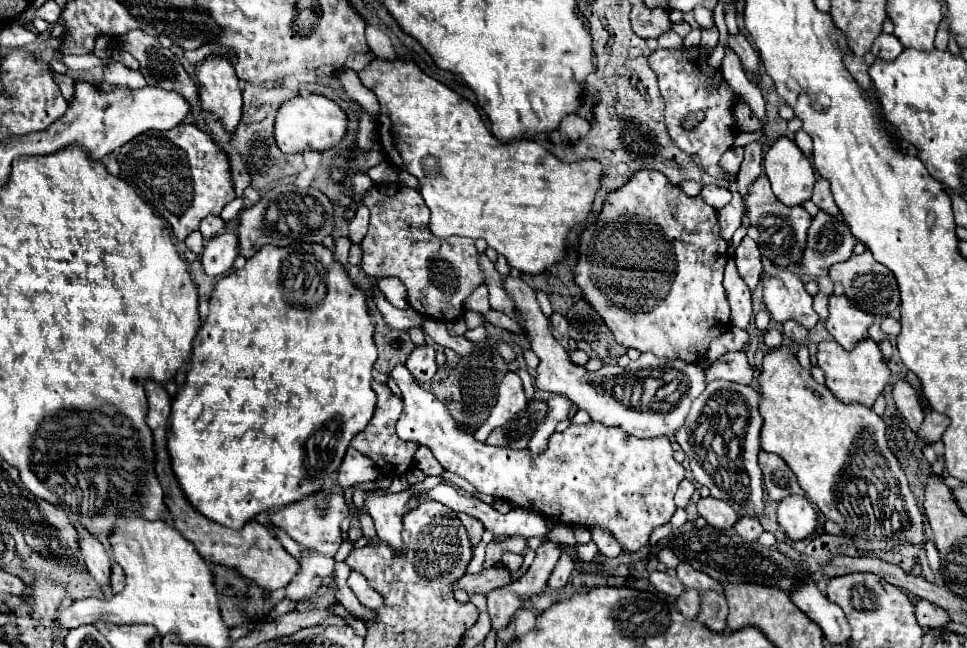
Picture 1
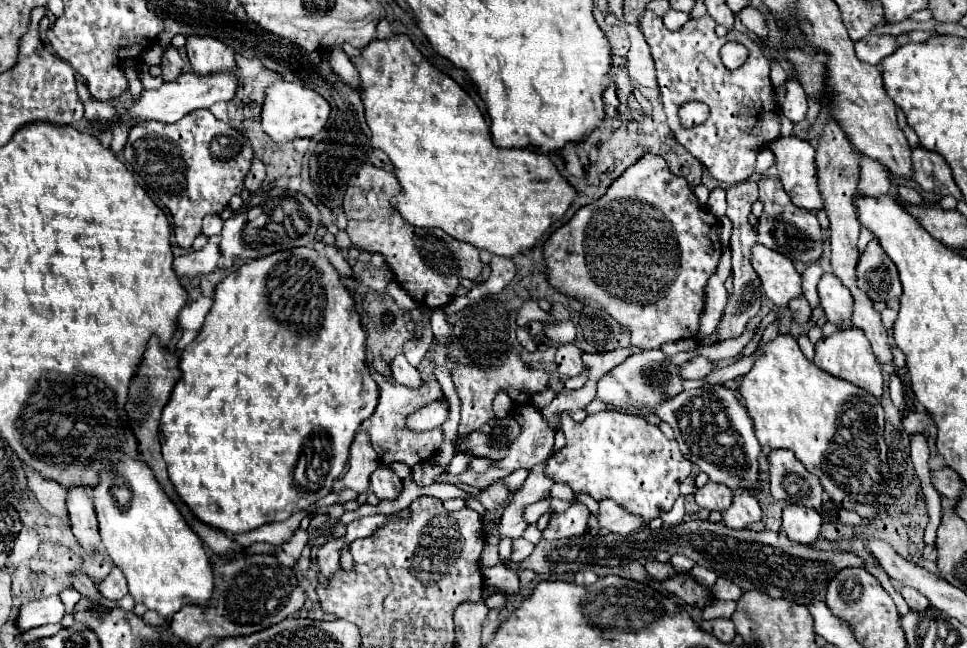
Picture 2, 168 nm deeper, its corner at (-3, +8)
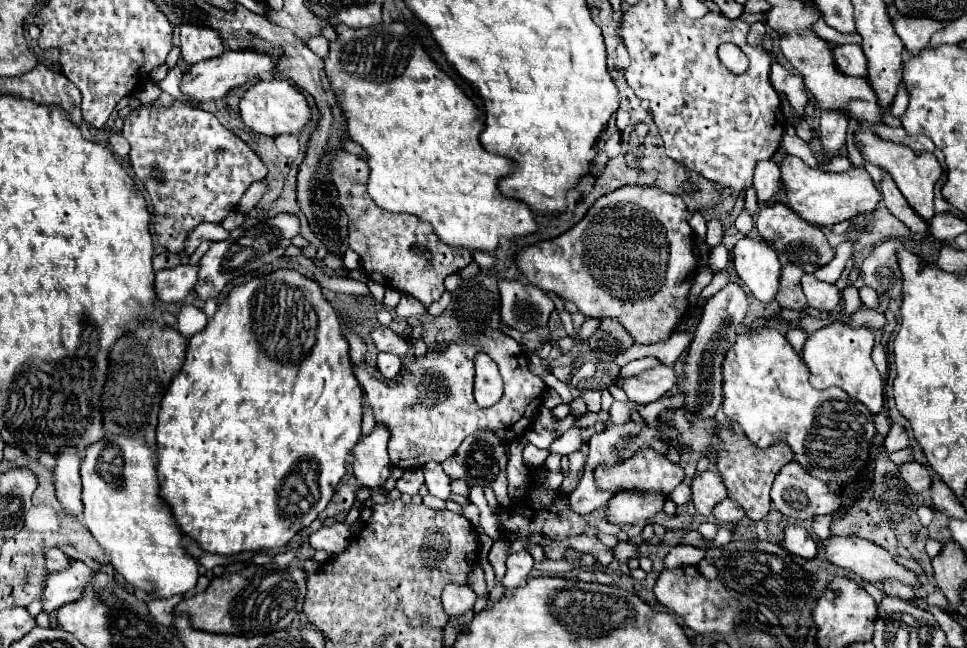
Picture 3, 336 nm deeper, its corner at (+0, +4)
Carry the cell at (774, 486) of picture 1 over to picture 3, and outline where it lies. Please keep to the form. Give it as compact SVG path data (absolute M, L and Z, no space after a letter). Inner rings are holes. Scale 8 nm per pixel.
M796 461L786 463L776 475L772 501L778 511L794 519L828 515L840 507L840 499L830 491L830 487L802 471Z

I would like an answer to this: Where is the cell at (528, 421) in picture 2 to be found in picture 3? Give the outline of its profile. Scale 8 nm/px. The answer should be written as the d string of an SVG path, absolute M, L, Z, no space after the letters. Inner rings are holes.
M422 468L406 469L404 475L396 481L396 489L400 493L408 495L418 495L420 487L424 484L424 475Z

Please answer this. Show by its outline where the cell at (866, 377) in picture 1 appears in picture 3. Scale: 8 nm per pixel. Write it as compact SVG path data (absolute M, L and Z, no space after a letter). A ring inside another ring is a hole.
M830 323L808 335L802 359L810 369L810 383L818 389L840 387L850 397L864 403L872 413L878 413L884 405L884 379L872 363L874 335L868 327L850 329L846 323Z

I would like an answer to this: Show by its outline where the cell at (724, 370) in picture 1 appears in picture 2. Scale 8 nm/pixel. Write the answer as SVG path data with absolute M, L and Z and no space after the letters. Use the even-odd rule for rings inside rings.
M695 357L681 365L681 379L703 379L711 371L713 371L711 361L707 361L705 357Z

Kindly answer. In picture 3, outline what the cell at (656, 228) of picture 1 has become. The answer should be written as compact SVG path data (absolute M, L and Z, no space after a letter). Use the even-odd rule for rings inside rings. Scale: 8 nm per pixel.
M624 185L602 195L576 227L554 239L526 247L514 259L532 285L542 291L554 291L564 301L572 301L586 317L618 319L636 343L650 345L666 341L688 313L688 295L700 261L694 243L696 235L688 225L688 207L682 197L666 193L656 185Z

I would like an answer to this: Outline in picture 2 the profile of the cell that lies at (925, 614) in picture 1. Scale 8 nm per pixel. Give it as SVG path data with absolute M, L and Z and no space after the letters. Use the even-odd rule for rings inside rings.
M901 587L899 593L903 595L903 599L907 601L907 605L909 605L913 611L927 611L927 609L929 609L929 601L927 601L927 597L921 595L919 591L909 589L909 587Z

